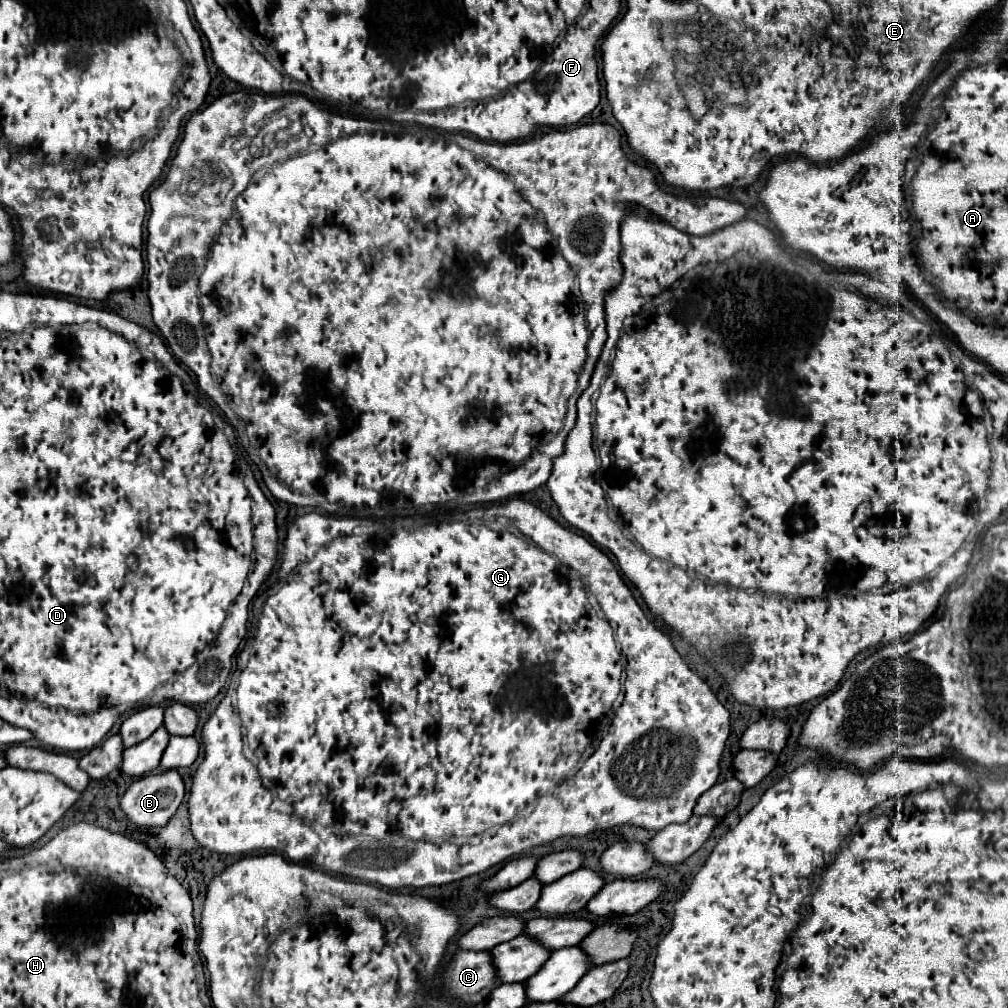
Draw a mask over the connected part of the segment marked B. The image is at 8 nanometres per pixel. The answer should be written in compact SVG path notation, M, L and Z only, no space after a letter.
M165 770L161 774L147 774L135 780L121 798L121 810L137 826L165 826L177 812L185 798L185 784L177 770Z

